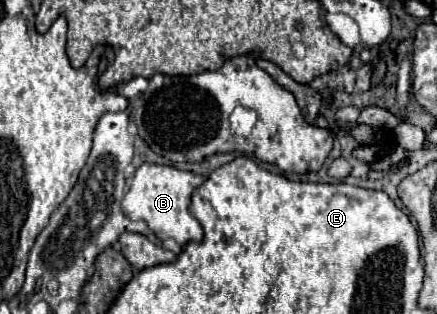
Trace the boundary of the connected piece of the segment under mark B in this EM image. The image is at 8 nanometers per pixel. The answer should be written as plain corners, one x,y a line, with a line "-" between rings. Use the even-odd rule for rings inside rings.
142,164
136,168
132,178
128,180
130,190
122,200
122,210
130,220
144,220
148,228
162,240
174,238
178,244
186,244
190,240
202,240
202,226
190,214
190,196
192,192
204,182
204,176
178,170
174,166
160,166
160,164

